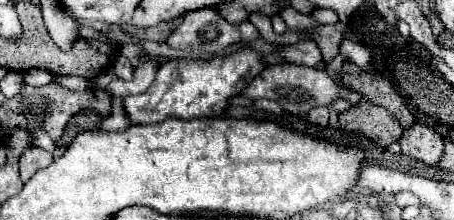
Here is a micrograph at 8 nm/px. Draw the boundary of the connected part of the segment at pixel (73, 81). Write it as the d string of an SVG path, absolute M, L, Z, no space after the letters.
M63 75L63 77L55 77L53 79L55 83L59 83L59 85L65 85L67 89L71 89L71 91L85 91L87 87L89 87L89 83L87 83L87 79L83 79L83 77L71 77L71 75Z

